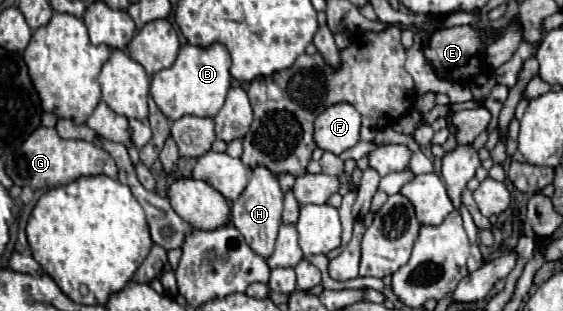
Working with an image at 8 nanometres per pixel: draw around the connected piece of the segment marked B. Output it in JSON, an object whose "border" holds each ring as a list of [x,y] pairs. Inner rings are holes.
{"border":[[[194,45],[180,47],[180,53],[172,67],[158,71],[150,83],[150,95],[156,101],[158,109],[172,121],[194,115],[194,117],[214,117],[220,107],[224,105],[226,93],[232,85],[230,69],[230,55],[226,47],[212,45],[208,49],[200,49]]]}

